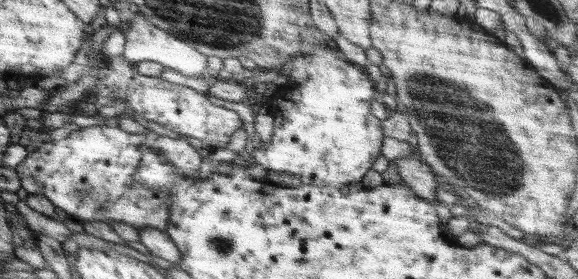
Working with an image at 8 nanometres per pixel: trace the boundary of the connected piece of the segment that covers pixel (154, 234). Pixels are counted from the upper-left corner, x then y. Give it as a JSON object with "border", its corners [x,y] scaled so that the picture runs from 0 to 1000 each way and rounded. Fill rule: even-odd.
{"border":[[[247,817],[239,824],[239,839],[239,882],[268,918],[279,943],[284,935],[304,943],[311,932],[313,903],[310,889],[285,828],[272,817]]]}

